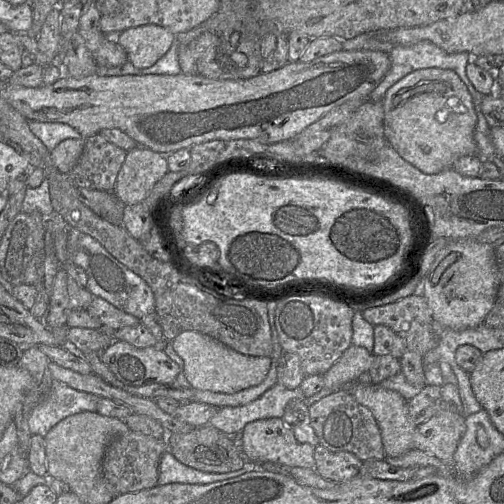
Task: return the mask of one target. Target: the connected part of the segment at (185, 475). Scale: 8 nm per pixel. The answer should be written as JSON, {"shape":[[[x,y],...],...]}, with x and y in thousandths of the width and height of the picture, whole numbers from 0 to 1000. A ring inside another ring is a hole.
{"shape":[[[327,895],[315,917],[312,962],[317,964],[337,958],[415,960],[462,948],[492,935],[504,935],[512,927],[514,919],[496,917],[486,919],[484,927],[476,933],[450,938],[413,938],[365,923],[335,895]]]}

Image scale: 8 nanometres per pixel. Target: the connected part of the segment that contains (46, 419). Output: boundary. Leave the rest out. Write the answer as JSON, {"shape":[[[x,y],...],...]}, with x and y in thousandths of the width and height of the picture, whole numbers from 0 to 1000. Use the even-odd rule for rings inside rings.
{"shape":[[[107,756],[97,778],[58,823],[56,845],[62,863],[89,867],[103,847],[139,823],[167,815],[192,817],[194,792],[192,784]]]}

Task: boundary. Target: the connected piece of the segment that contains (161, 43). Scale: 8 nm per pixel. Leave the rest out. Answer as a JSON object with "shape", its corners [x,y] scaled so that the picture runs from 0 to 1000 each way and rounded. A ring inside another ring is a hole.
{"shape":[[[292,48],[238,63],[234,85],[270,135],[288,137],[321,115],[347,77],[349,71],[333,58],[308,48]]]}

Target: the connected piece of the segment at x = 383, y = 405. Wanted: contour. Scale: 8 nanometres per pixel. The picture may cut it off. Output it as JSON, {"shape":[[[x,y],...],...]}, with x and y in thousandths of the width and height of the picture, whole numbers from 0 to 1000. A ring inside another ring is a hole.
{"shape":[[[704,760],[688,772],[710,800],[738,817],[756,859],[766,907],[790,907],[817,891],[827,845],[812,829],[808,796],[790,778],[752,762]]]}

